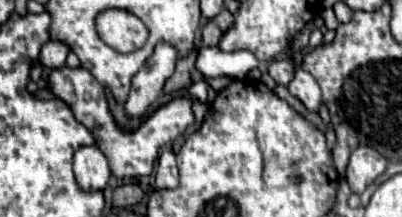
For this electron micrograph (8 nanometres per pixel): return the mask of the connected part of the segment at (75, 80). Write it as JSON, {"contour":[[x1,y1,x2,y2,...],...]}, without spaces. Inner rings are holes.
{"contour":[[70,67,54,69,50,73,50,89,54,91,54,95,58,99,66,101,68,107,72,109,72,113,76,115,76,119,92,131,92,135,96,139,96,145,108,157,108,163,110,163,112,173,116,177,120,177,120,179,150,175,152,169,154,169,154,161,156,161,160,149,166,143,172,143,178,135,184,133,184,129,190,123,194,123,192,103,188,99,178,97,178,99,172,99,168,105,160,107,136,131,124,133,124,131,120,131,116,127,114,117,108,111,108,103,106,103,106,97,104,97,104,87,98,81,94,81,94,77,86,69,70,69]]}

